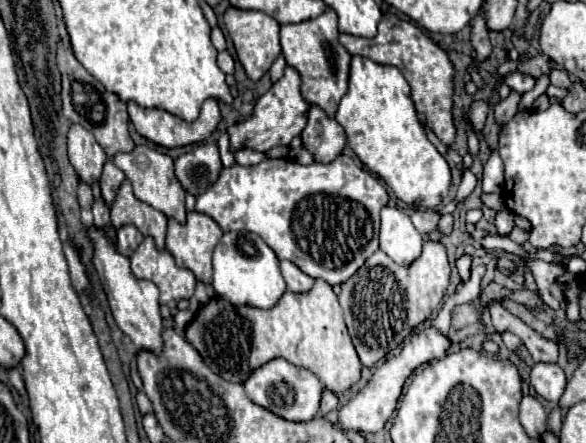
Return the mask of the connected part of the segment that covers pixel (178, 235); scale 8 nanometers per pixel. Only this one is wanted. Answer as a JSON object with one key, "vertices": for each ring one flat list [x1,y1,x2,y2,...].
{"vertices":[[196,210,186,212,186,222,178,222,174,218,168,218,168,234,166,234,166,250,174,256,178,266,184,266,194,272,194,276,202,282,212,280,212,252,218,240,222,238,222,228,206,214,200,214]]}

